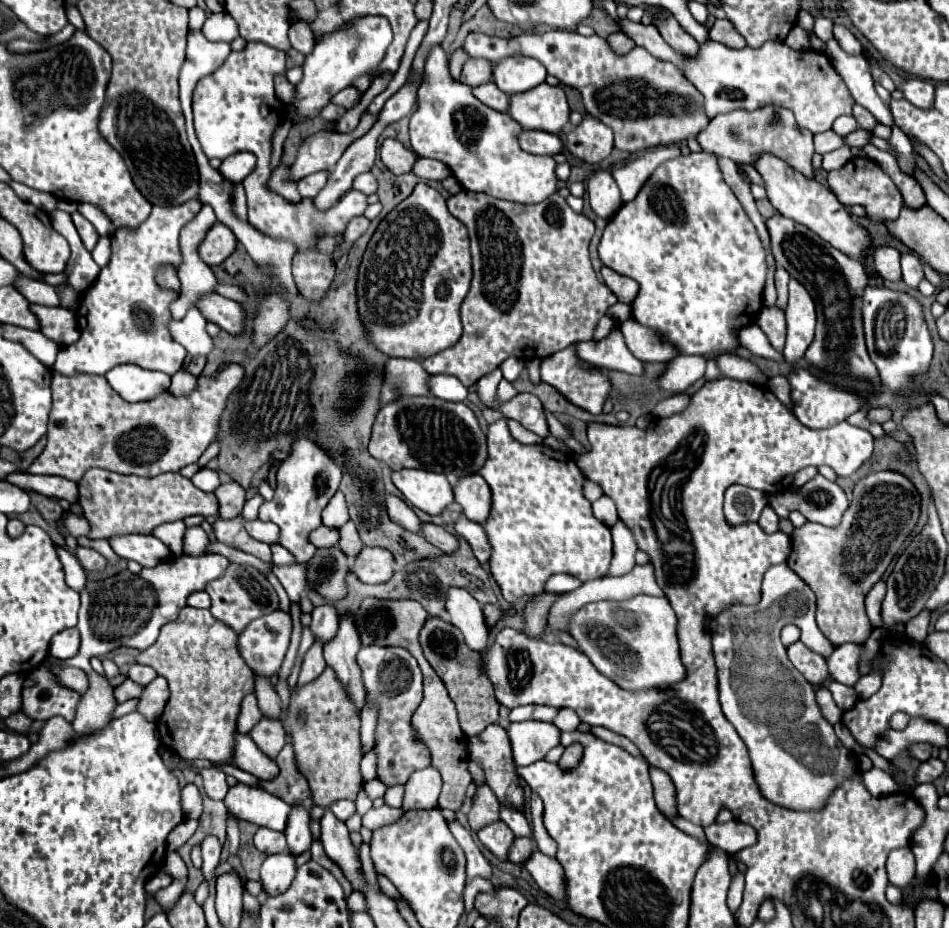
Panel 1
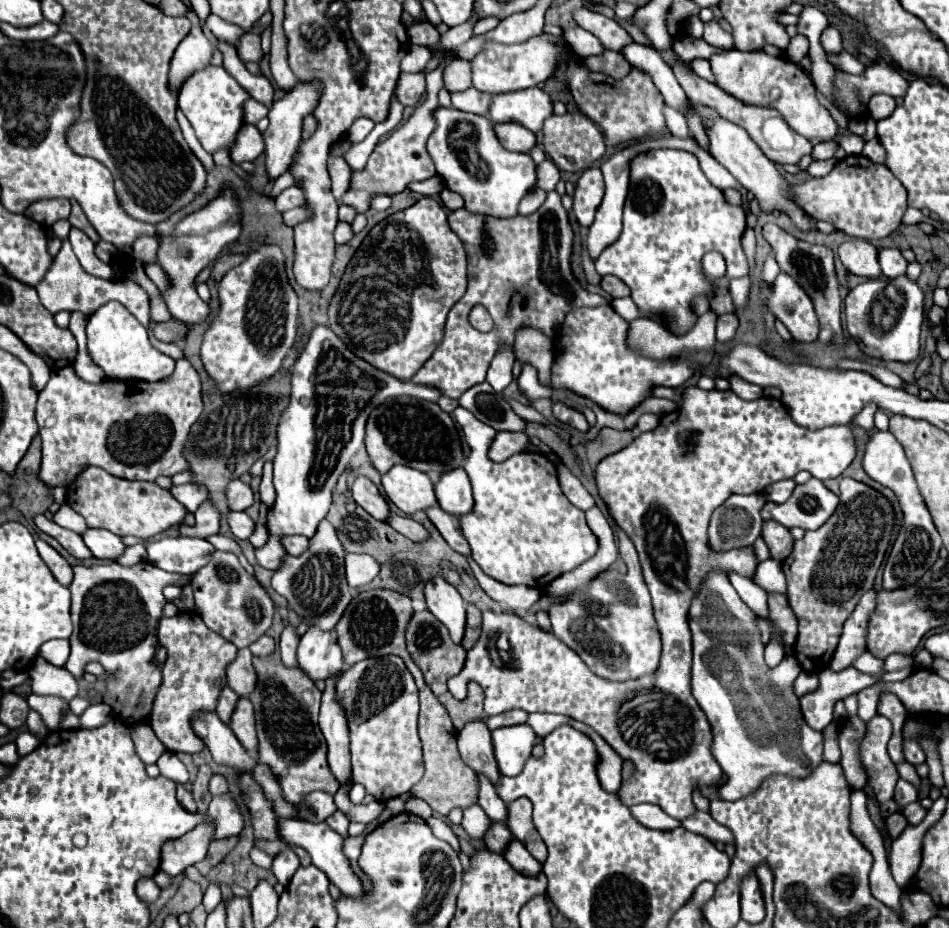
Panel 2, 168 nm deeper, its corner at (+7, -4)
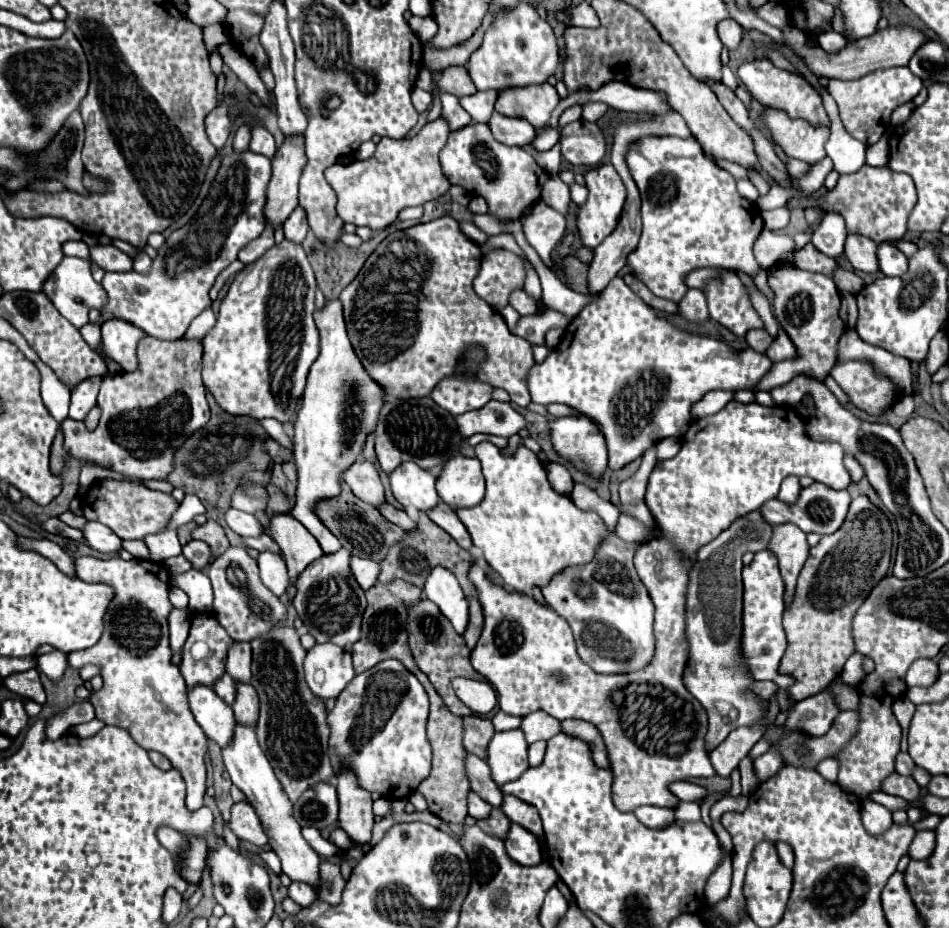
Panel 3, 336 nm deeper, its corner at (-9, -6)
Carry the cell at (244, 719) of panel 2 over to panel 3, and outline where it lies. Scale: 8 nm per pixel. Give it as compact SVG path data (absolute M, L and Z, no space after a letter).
M238 684L238 694L236 694L236 702L234 702L232 710L234 710L238 724L248 726L248 728L256 728L258 712L260 712L260 702L258 702L256 690L252 686Z

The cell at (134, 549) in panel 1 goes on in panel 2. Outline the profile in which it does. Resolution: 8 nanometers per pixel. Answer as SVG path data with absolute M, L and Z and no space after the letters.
M88 528L82 534L82 540L92 550L92 554L100 560L116 560L126 550L120 536L108 532L108 530L90 530Z

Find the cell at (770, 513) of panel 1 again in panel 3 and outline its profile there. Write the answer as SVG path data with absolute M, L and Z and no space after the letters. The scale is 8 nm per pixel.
M770 550L754 554L750 566L744 566L744 644L742 650L748 656L752 676L756 680L770 680L778 670L778 664L786 652L788 640L782 626L784 612L784 580L778 570L778 560Z

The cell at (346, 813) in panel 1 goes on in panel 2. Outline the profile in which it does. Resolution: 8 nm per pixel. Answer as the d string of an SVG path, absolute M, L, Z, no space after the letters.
M310 792L300 804L296 804L296 816L304 822L324 822L334 810L336 804L328 792Z

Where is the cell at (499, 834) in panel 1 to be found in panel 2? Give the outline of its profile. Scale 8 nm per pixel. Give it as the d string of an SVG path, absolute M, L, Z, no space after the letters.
M472 804L468 808L464 808L464 818L462 818L462 826L464 830L472 836L472 838L480 838L484 836L484 832L490 826L488 816L484 816L484 810L478 804Z

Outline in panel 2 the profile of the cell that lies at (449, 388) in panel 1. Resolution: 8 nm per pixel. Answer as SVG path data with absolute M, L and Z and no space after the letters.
M316 326L310 332L310 338L292 368L292 390L290 390L290 404L284 410L284 416L278 424L278 454L274 458L274 488L276 488L276 504L268 514L268 530L270 540L264 548L256 550L258 566L266 570L276 570L280 566L280 558L286 556L280 536L288 534L302 534L312 538L318 524L326 518L330 508L332 490L336 486L338 476L346 470L352 456L364 446L364 428L370 412L380 406L386 398L392 396L418 396L430 402L440 398L436 388L424 388L414 382L400 382L394 376L366 364L358 356L354 356L346 344L326 326Z

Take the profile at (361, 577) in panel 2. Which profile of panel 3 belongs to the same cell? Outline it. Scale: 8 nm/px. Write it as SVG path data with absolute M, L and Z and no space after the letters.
M352 558L352 572L358 580L358 584L362 586L362 590L368 590L370 586L374 586L378 582L380 576L380 564L374 560L366 560L366 558Z

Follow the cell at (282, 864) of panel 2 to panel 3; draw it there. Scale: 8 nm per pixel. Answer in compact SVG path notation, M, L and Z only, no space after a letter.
M292 882L288 886L288 896L298 902L300 906L310 906L316 900L316 894L312 890L312 886L306 886L306 882Z

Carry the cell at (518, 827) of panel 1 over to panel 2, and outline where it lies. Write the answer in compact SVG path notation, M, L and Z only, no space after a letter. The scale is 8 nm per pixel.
M478 774L480 780L480 792L478 792L478 804L486 812L486 816L494 822L506 822L506 804L496 794L494 784L484 778L484 774Z

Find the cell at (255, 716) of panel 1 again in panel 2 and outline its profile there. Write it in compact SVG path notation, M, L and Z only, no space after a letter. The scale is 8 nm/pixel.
M228 686L222 688L222 692L220 692L220 700L218 700L218 704L216 704L216 714L220 716L222 722L226 722L226 724L230 722L230 716L232 716L232 712L234 712L236 702L238 702L236 692L232 692Z

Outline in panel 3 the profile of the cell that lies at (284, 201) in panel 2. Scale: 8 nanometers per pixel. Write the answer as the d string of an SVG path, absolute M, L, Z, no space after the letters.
M296 206L294 212L286 218L284 222L284 234L292 242L302 242L308 232L308 222L306 222L306 212L302 206Z

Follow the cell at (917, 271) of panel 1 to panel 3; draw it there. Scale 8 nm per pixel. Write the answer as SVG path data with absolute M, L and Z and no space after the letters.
M894 244L878 246L878 262L882 274L886 276L900 276L908 272L908 258Z

